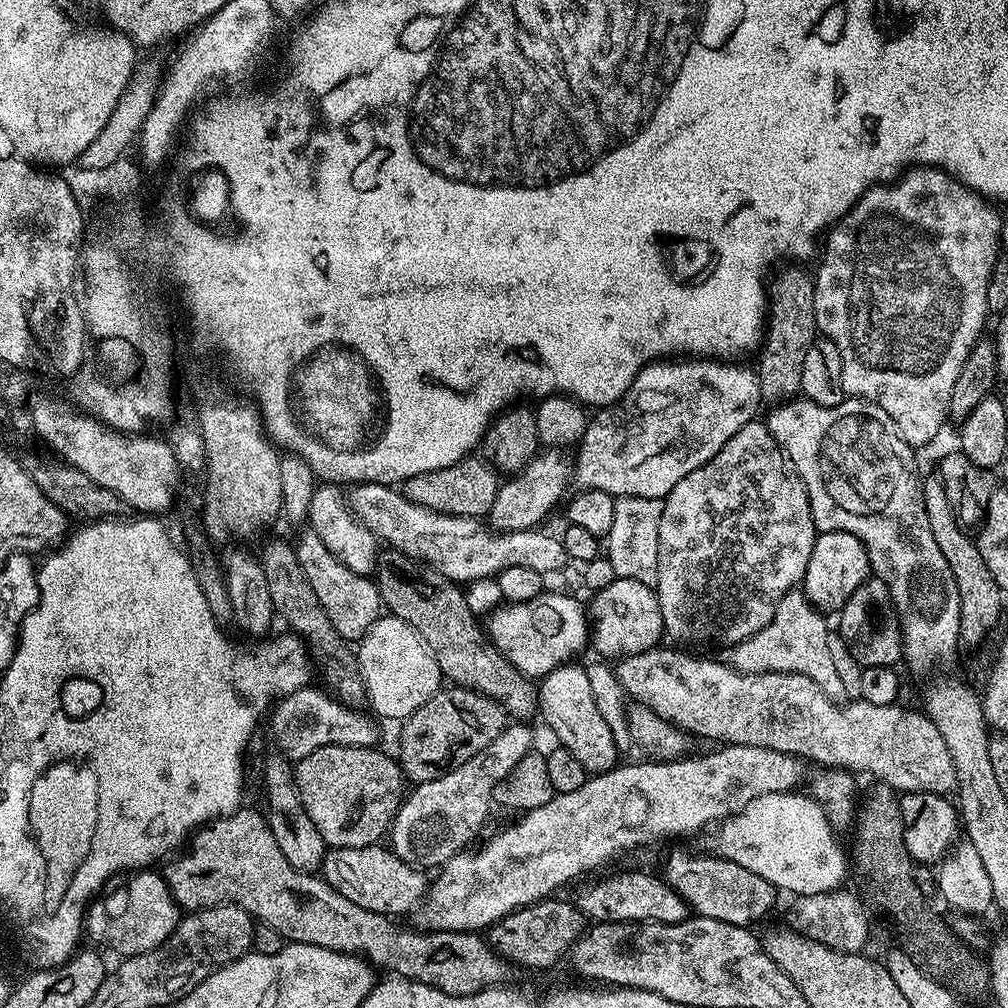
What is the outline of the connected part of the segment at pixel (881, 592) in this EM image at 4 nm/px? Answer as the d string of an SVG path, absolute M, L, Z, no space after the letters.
M879 578L862 581L858 590L850 594L844 607L838 613L840 628L838 635L844 639L850 654L863 667L899 665L904 655L904 633L900 630L900 618L892 605L892 595L888 584Z

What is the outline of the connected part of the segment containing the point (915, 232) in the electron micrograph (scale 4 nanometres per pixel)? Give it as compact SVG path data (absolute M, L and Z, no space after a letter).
M913 166L899 178L869 188L846 215L831 225L827 233L828 241L821 255L819 289L814 294L819 335L833 340L838 346L838 354L842 354L842 386L845 393L857 400L868 400L871 404L882 406L882 410L886 410L886 414L890 414L895 422L897 432L913 450L920 450L923 444L930 443L943 430L944 423L949 423L950 393L954 390L954 382L958 382L958 374L962 374L962 365L966 358L970 358L970 350L982 338L983 332L980 331L984 328L984 319L990 316L987 286L990 285L991 272L1002 252L999 233L1001 213L991 207L995 208L980 193L967 188L944 169Z

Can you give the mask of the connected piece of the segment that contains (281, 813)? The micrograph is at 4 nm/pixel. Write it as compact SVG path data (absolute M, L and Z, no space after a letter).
M279 754L266 757L264 782L268 794L268 808L266 807L268 829L274 834L274 842L278 842L278 850L282 850L282 858L286 858L286 862L290 862L294 870L319 873L324 867L326 845L322 834L318 834L314 822L310 822L310 814L306 814L306 806L296 785L293 761Z

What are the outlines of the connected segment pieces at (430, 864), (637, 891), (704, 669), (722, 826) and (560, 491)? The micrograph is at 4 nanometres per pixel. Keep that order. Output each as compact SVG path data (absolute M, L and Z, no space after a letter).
M512 722L502 734L474 758L425 784L416 784L405 795L403 804L392 819L390 851L421 870L439 869L450 858L460 855L480 832L488 811L494 808L492 791L506 778L526 753L533 751L532 732L524 722Z
M620 872L617 876L608 876L597 882L593 888L580 892L574 897L574 903L589 921L602 924L617 924L618 922L651 922L654 924L677 924L687 920L690 909L671 886L659 875L651 876L648 872Z
M657 646L625 656L615 665L615 678L633 701L642 703L664 720L684 729L693 737L705 736L708 740L721 740L721 745L741 744L758 746L799 756L805 761L817 760L828 764L832 770L855 770L869 772L873 781L888 783L900 794L906 792L929 792L948 796L958 788L954 758L938 734L931 717L919 716L899 703L874 706L859 698L849 699L849 704L834 702L810 678L793 672L738 672L727 663L716 660L699 660L688 652L675 652L672 648Z
M793 790L754 798L741 812L715 825L711 851L746 866L750 874L766 878L781 893L793 892L796 898L837 891L850 872L846 848L840 845L841 837L828 821L824 807L802 793Z
M552 446L541 451L528 465L500 485L496 501L490 513L490 524L493 529L502 532L517 532L527 528L536 528L551 512L564 494L564 487L574 480L574 460L564 453L560 446Z

